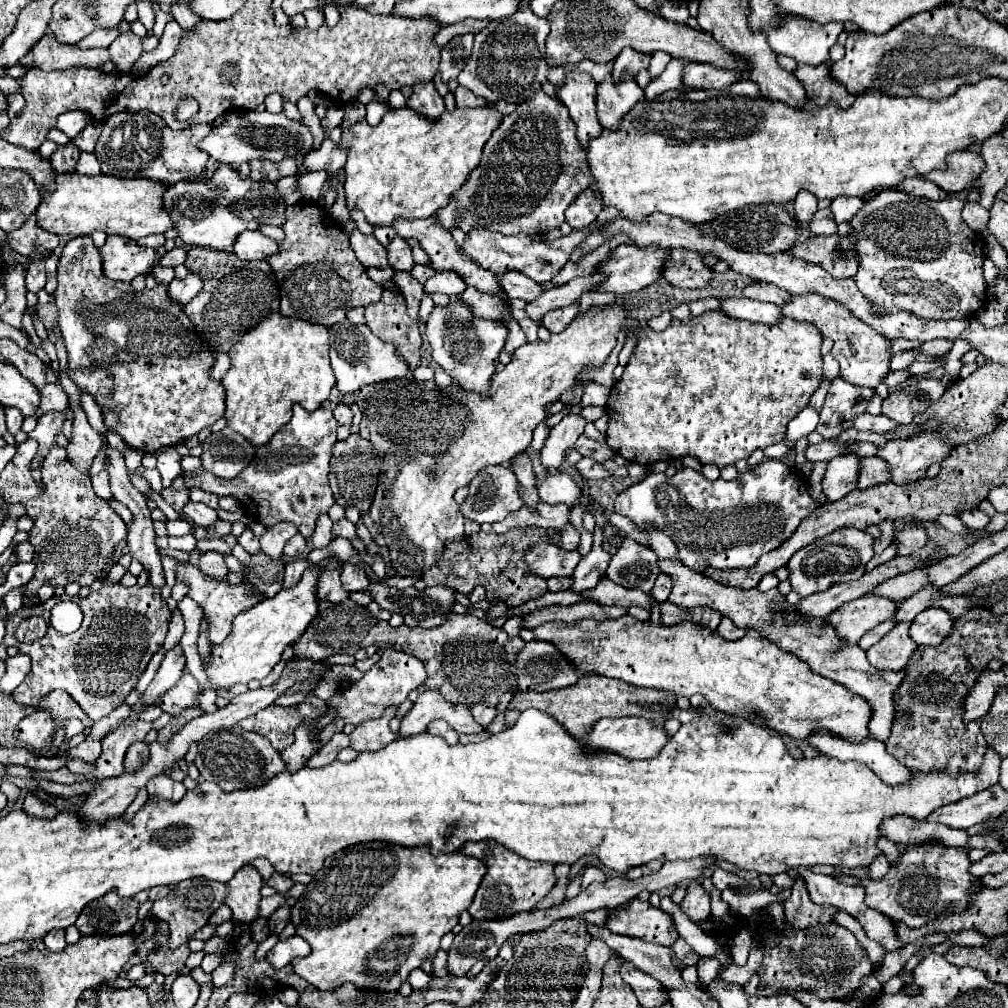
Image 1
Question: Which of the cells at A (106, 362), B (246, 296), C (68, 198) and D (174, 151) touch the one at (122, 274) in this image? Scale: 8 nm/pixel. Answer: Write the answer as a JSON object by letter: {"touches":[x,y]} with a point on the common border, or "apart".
{"A":{"touches":[106,276]},"B":"apart","C":{"touches":[122,235]},"D":"apart"}

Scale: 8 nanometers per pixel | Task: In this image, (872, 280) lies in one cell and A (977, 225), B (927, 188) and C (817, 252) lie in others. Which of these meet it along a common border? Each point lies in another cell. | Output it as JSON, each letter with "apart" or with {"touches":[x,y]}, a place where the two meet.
{"A":{"touches":[967,224]},"B":{"touches":[921,197]},"C":{"touches":[856,253]}}

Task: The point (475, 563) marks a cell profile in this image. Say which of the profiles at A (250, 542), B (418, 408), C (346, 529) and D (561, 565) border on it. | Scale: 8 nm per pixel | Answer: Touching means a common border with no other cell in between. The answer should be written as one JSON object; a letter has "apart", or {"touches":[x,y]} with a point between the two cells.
{"A":"apart","B":{"touches":[441,554]},"C":"apart","D":{"touches":[527,565]}}

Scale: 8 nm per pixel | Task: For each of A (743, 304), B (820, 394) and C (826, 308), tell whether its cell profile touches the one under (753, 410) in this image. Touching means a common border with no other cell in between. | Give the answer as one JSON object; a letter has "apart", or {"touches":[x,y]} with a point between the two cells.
{"A":{"touches":[751,320]},"B":{"touches":[814,391]},"C":{"touches":[805,320]}}

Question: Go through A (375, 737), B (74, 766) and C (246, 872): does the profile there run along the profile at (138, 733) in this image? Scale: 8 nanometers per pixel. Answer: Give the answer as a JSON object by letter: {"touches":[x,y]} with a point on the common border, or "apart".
{"A":"apart","B":{"touches":[94,770]},"C":"apart"}

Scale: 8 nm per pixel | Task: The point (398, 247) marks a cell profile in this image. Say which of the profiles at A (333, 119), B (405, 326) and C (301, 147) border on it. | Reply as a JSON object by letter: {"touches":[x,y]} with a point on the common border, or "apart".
{"A":"apart","B":"apart","C":"apart"}

